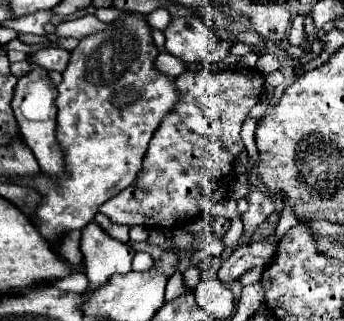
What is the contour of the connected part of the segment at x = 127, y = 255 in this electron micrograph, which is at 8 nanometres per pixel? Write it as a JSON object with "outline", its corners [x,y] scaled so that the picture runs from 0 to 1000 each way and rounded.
{"outline":[[[265,688],[259,701],[247,701],[235,713],[235,788],[247,801],[247,857],[259,869],[259,894],[299,888],[334,850],[375,850],[381,844],[381,807],[392,794],[392,782],[375,763],[346,757],[328,738],[317,738],[276,688]]]}

